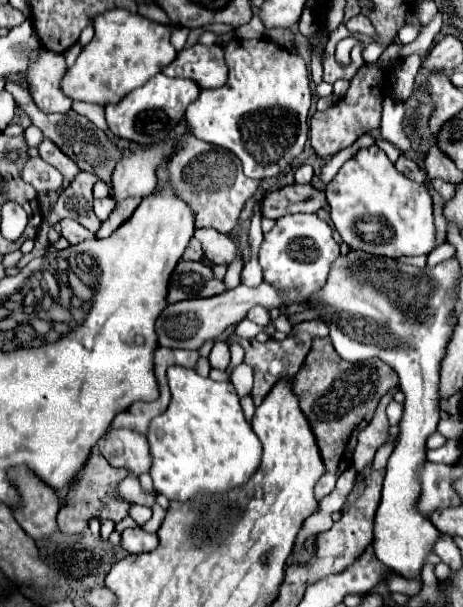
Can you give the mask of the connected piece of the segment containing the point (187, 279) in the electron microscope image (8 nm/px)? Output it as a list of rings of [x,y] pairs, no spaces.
[[[178,262],[168,282],[168,302],[180,302],[186,298],[208,298],[222,294],[226,286],[212,278],[212,270],[202,262]]]

